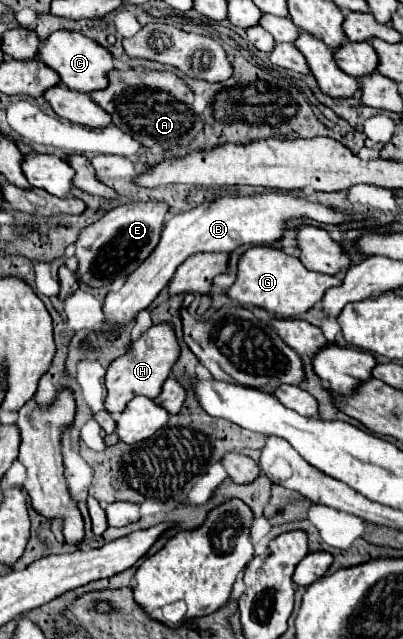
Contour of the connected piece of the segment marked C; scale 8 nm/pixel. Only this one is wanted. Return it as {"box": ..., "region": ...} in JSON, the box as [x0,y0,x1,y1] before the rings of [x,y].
{"box":[39,30,115,94],"region":[[[67,30],[53,32],[43,42],[39,56],[49,68],[57,70],[63,84],[67,84],[71,90],[77,90],[77,92],[83,92],[83,94],[91,94],[95,90],[107,88],[107,84],[109,84],[107,74],[115,68],[113,54],[107,48],[103,48],[95,40],[91,40],[91,38],[87,38],[79,32],[67,32]]]}

